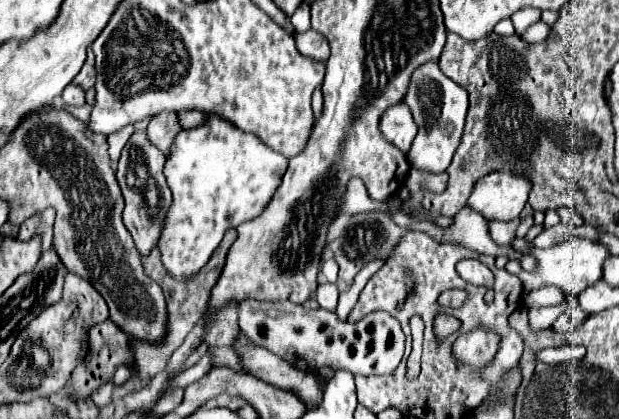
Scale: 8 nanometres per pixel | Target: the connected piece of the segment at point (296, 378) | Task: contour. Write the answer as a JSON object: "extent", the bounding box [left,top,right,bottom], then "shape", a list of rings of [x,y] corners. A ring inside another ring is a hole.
{"extent":[236,335,322,403],"shape":[[[238,335],[236,353],[242,357],[246,371],[274,387],[296,393],[304,403],[322,403],[322,385],[316,373],[306,373],[302,369],[294,369],[290,361],[276,357],[274,353],[252,345],[244,335]]]}

